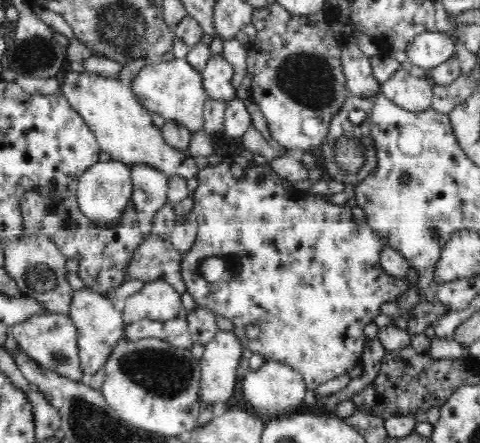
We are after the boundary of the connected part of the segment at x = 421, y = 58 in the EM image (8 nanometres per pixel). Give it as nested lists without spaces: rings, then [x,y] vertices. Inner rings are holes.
[[[423,31],[415,35],[406,46],[407,63],[426,70],[435,68],[449,60],[455,53],[455,42],[447,33]]]

